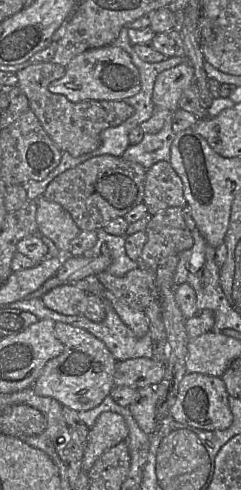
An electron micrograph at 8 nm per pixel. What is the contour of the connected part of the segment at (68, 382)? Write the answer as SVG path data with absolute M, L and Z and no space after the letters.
M55 322L54 331L63 344L63 352L49 360L31 386L39 396L57 400L76 412L98 406L115 387L114 372L117 361L106 345L89 332L70 324Z

